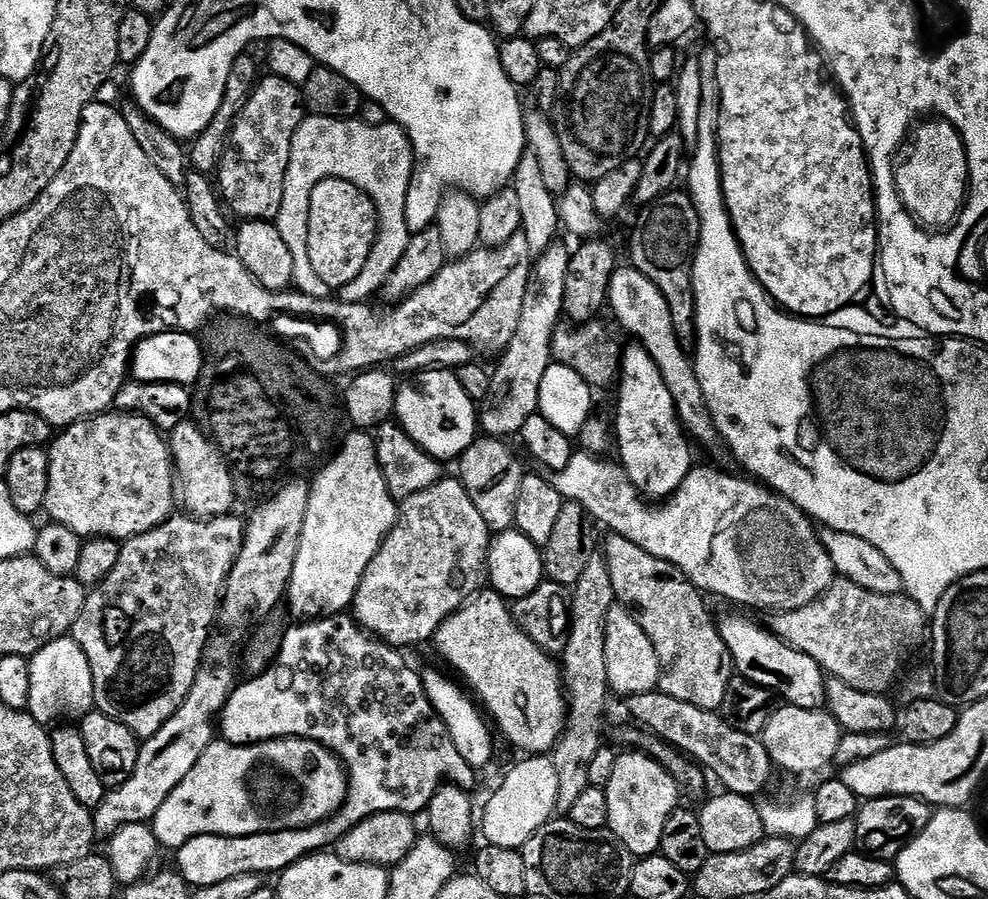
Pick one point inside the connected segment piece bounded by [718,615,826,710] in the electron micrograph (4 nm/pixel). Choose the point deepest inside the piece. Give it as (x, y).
(760, 655)

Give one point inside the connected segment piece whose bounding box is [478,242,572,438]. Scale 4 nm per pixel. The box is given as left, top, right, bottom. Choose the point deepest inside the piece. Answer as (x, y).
(515, 387)

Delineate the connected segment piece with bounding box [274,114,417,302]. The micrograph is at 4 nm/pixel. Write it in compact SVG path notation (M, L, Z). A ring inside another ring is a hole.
M305 115L304 121L292 139L290 162L286 170L286 186L282 198L282 210L274 221L278 231L287 233L288 228L303 229L308 209L312 203L312 191L318 182L330 178L342 178L361 188L376 207L378 231L370 258L342 296L348 302L364 302L383 289L392 271L404 254L410 239L410 225L406 222L406 194L412 185L412 173L416 157L408 135L398 124L370 126L359 118L339 120L325 116Z

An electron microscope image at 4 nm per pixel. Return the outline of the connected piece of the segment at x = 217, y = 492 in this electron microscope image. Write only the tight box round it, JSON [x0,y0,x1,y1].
[170,422,236,518]

